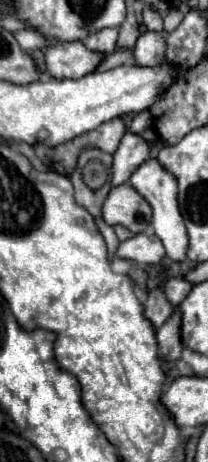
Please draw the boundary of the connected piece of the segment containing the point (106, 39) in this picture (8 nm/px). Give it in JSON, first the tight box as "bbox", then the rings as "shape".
{"bbox":[84,28,118,54],"shape":[[[102,28],[98,32],[88,34],[88,38],[84,40],[84,46],[98,54],[112,54],[116,48],[116,36],[118,36],[116,28]]]}

